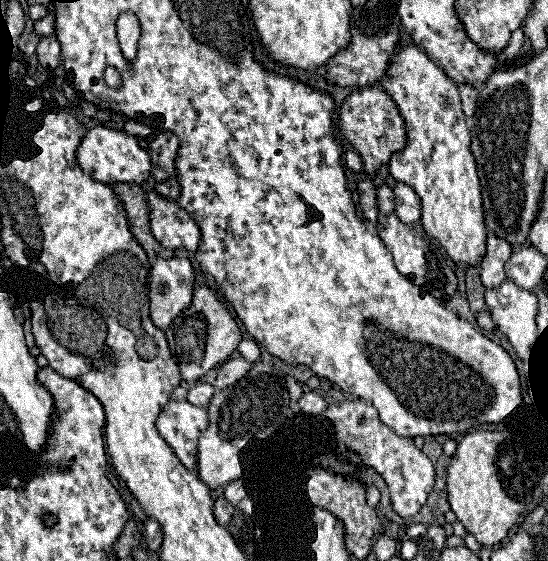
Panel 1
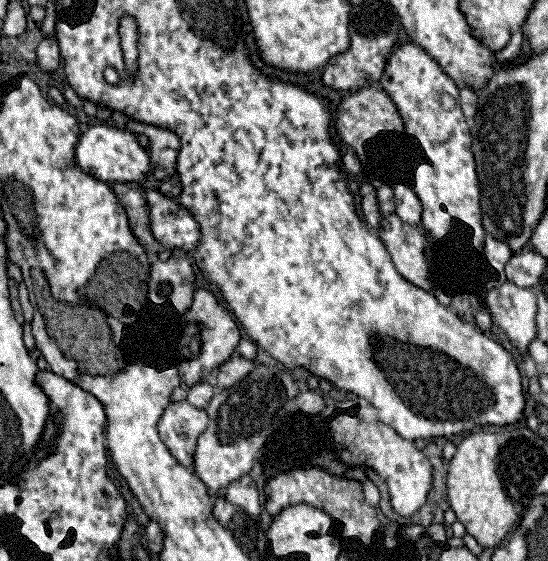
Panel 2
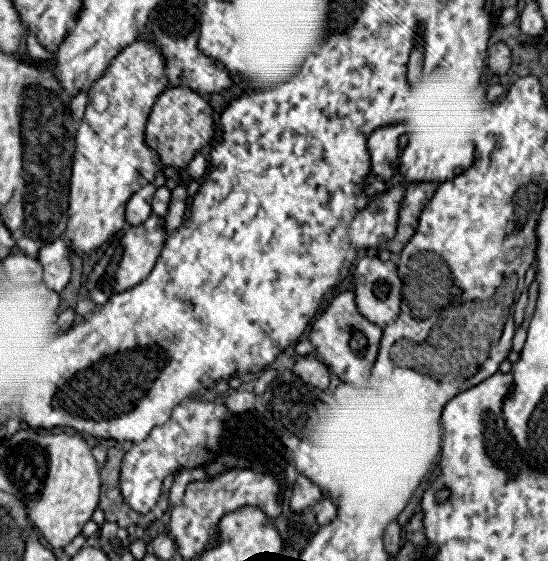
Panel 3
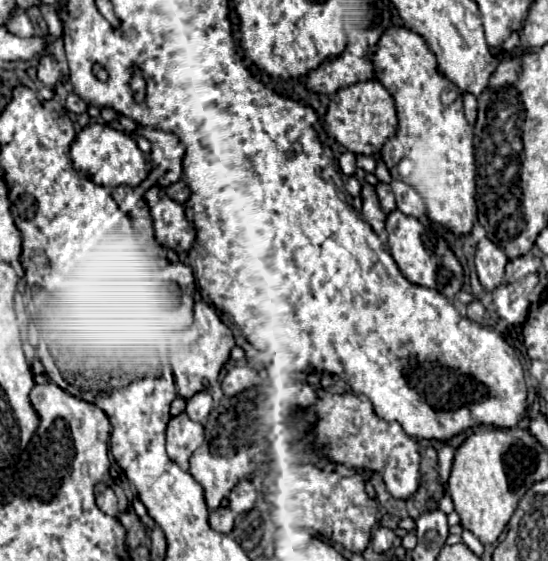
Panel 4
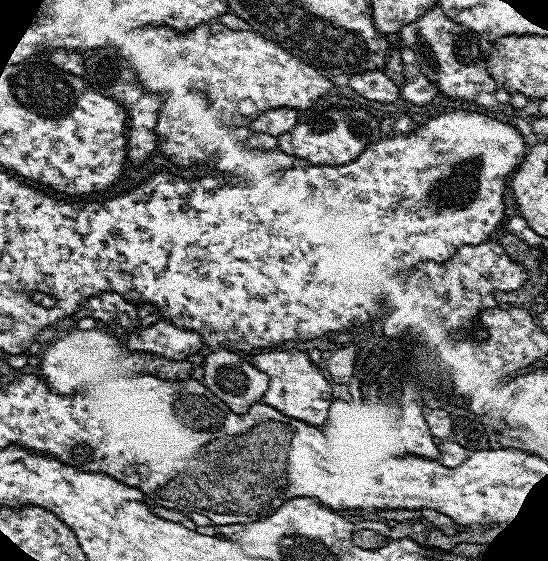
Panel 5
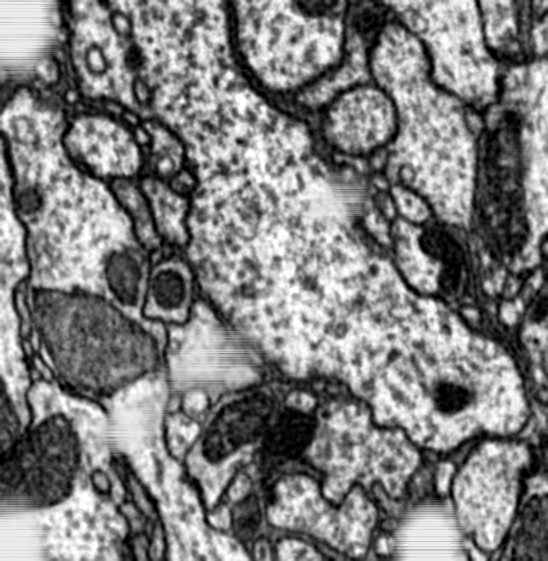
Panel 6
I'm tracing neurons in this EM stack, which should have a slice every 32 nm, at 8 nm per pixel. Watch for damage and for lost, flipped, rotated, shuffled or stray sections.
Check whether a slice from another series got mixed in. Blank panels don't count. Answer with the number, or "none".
none

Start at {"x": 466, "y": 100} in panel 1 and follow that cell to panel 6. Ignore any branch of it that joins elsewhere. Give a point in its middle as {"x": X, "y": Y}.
{"x": 475, "y": 122}

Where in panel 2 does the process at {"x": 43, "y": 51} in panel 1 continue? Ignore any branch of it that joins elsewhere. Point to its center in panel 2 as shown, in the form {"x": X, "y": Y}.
{"x": 49, "y": 53}

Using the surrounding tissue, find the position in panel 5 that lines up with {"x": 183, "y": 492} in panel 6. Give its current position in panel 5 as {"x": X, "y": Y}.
{"x": 412, "y": 473}

